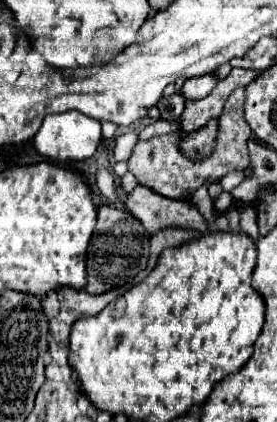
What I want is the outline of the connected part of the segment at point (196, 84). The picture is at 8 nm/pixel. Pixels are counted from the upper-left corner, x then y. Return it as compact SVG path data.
M207 75L207 77L191 77L183 83L181 87L181 95L185 99L203 99L207 97L207 93L211 93L211 89L215 87L215 77Z

